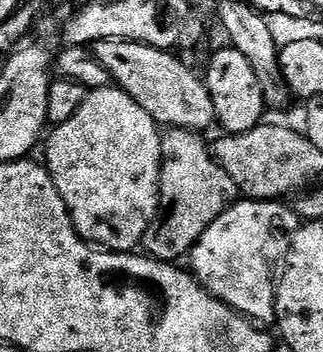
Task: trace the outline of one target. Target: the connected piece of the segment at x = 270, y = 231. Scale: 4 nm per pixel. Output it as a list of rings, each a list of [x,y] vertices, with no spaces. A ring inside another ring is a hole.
[[[240,199],[222,212],[217,222],[213,222],[209,230],[205,230],[205,234],[201,234],[201,238],[189,253],[190,271],[208,292],[212,292],[239,315],[246,316],[263,326],[270,325],[275,318],[277,269],[284,263],[289,247],[288,237],[286,235],[283,237],[283,232],[279,229],[279,224],[287,220],[287,212],[289,216],[288,205],[287,208],[285,205],[286,203],[274,200]]]

